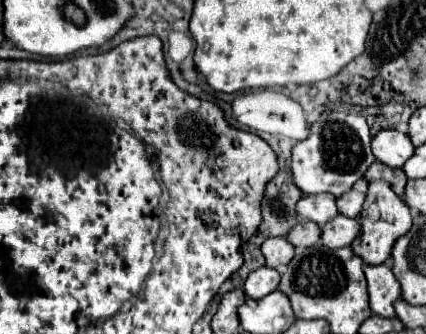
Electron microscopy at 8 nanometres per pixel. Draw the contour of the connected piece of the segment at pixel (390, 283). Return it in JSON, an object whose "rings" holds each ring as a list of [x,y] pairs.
{"rings":[[[365,264],[365,276],[369,284],[369,304],[371,310],[379,316],[395,316],[395,300],[401,298],[401,286],[395,280],[393,268],[389,264]]]}

